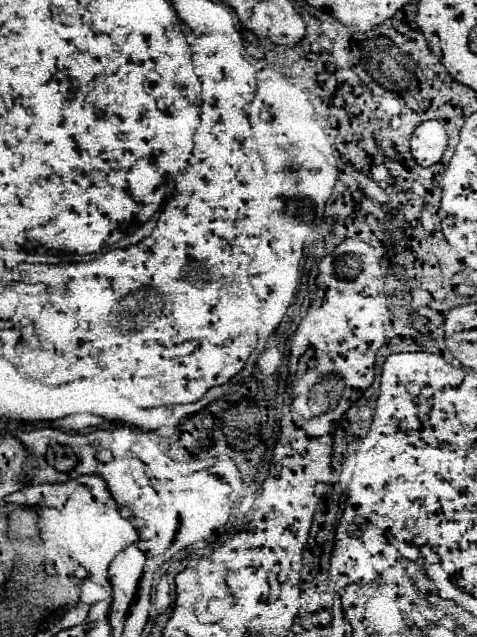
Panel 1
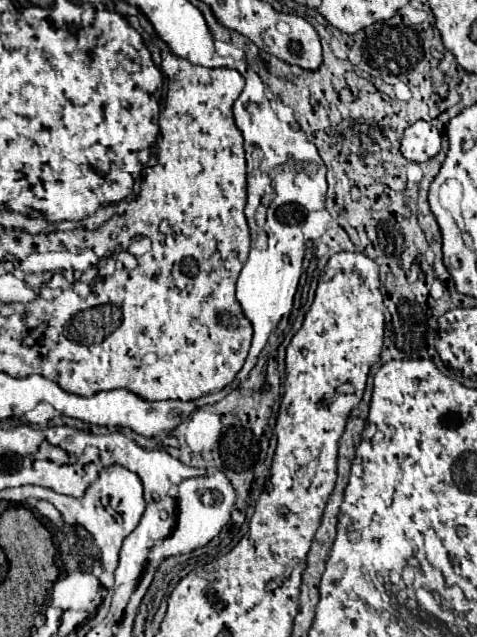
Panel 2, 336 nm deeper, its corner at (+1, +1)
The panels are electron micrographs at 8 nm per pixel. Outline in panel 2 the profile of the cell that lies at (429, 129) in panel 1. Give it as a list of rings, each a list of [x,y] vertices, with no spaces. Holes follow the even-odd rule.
[[[416,121],[404,131],[400,151],[408,161],[414,161],[414,163],[424,163],[432,159],[440,151],[438,129],[426,121]]]

